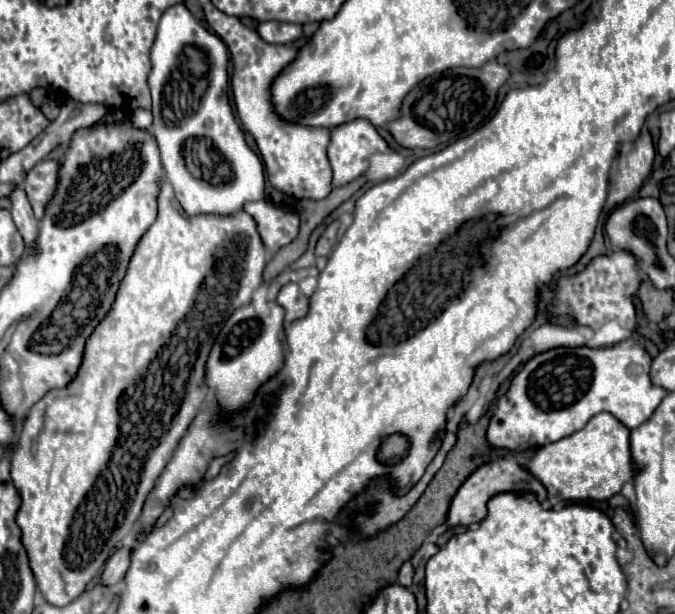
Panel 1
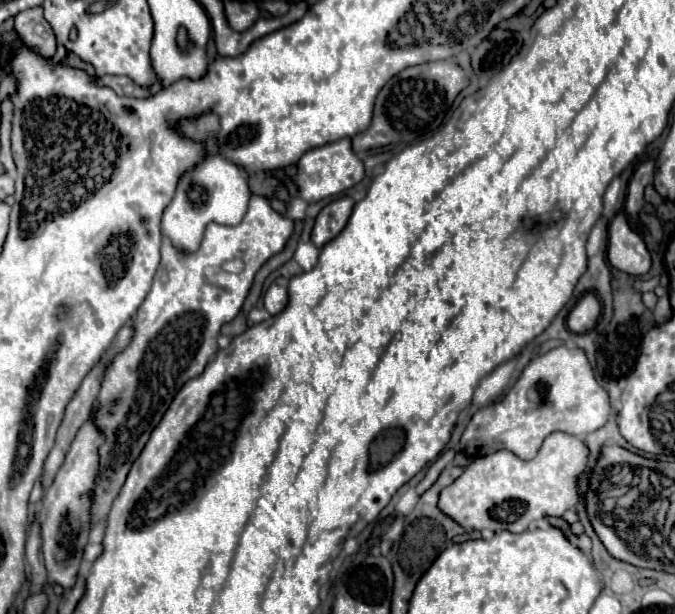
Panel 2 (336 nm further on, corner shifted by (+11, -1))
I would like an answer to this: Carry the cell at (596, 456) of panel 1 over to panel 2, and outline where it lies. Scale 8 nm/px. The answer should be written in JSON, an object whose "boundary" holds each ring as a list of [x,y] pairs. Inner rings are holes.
{"boundary":[[[554,431],[546,437],[538,455],[530,461],[524,461],[510,451],[496,451],[474,459],[452,485],[442,489],[438,507],[466,531],[506,529],[512,533],[522,533],[532,521],[548,515],[562,517],[568,509],[578,505],[578,481],[586,471],[588,459],[590,449],[580,437]]]}

